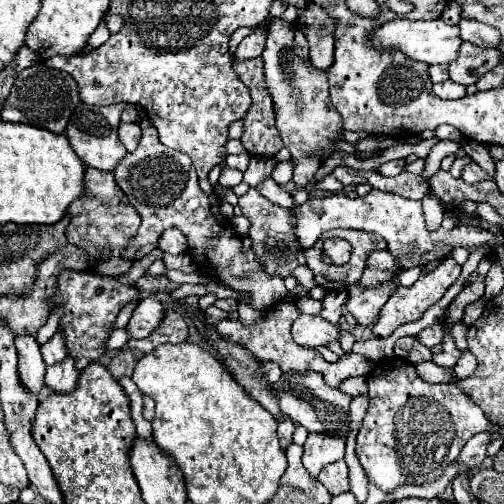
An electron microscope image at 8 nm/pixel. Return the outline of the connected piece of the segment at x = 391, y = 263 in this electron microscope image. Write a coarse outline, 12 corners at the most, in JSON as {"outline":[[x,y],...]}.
{"outline":[[375,251],[359,283],[375,287],[393,281],[395,259],[389,251]]}

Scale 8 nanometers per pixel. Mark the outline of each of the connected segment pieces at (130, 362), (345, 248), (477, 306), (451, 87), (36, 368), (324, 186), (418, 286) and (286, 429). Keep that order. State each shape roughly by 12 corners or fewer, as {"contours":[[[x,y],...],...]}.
{"contours":[[[121,349],[107,365],[113,377],[131,377],[137,353]],[[327,239],[325,255],[333,263],[347,263],[351,245],[345,239]],[[487,299],[467,305],[463,323],[471,325],[481,317]],[[453,81],[433,85],[439,99],[463,99],[467,95],[463,85]],[[15,337],[19,377],[39,395],[45,363],[35,337]],[[333,175],[317,183],[315,191],[343,191],[343,185]],[[447,257],[383,305],[374,337],[421,319],[461,275]],[[283,417],[277,425],[280,446],[292,443],[295,426]]]}

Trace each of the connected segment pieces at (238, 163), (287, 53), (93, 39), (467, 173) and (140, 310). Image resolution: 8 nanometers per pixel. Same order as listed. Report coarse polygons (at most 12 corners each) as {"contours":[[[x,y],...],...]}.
{"contours":[[[248,152],[230,154],[226,165],[245,172],[251,155]],[[273,19],[261,57],[275,123],[305,187],[343,121],[325,71]],[[103,16],[97,29],[89,37],[88,53],[96,49],[109,39],[110,32],[104,24]],[[465,165],[461,179],[465,183],[479,183],[487,179],[479,165]],[[143,297],[127,325],[133,339],[149,337],[163,321],[165,307]]]}

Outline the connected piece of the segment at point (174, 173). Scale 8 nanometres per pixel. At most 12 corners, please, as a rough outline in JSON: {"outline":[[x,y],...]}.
{"outline":[[155,125],[113,169],[143,223],[123,257],[137,261],[179,229],[199,273],[279,303],[283,277],[199,189],[191,159]]}

